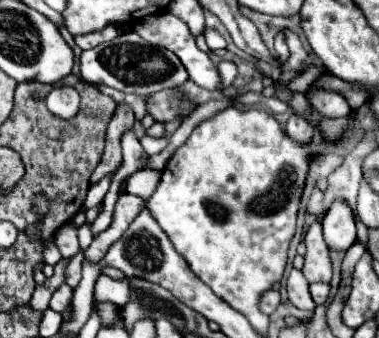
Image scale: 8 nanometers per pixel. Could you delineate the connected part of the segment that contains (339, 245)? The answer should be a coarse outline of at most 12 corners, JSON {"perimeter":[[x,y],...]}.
{"perimeter":[[334,202],[324,214],[328,250],[346,252],[356,242],[354,212]]}

